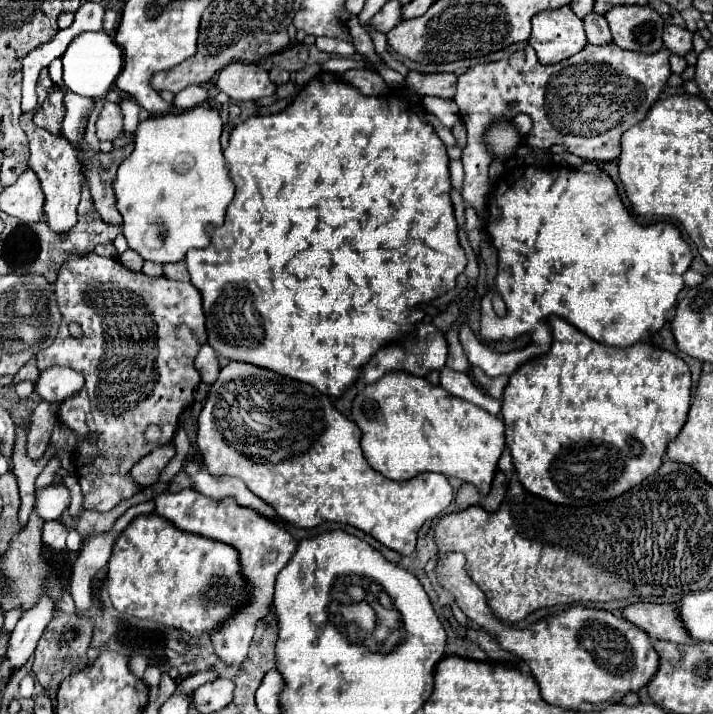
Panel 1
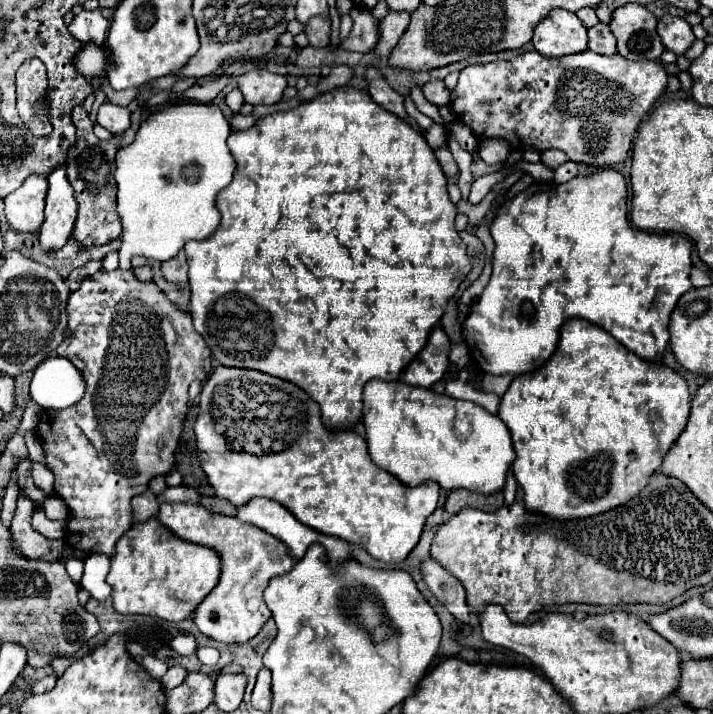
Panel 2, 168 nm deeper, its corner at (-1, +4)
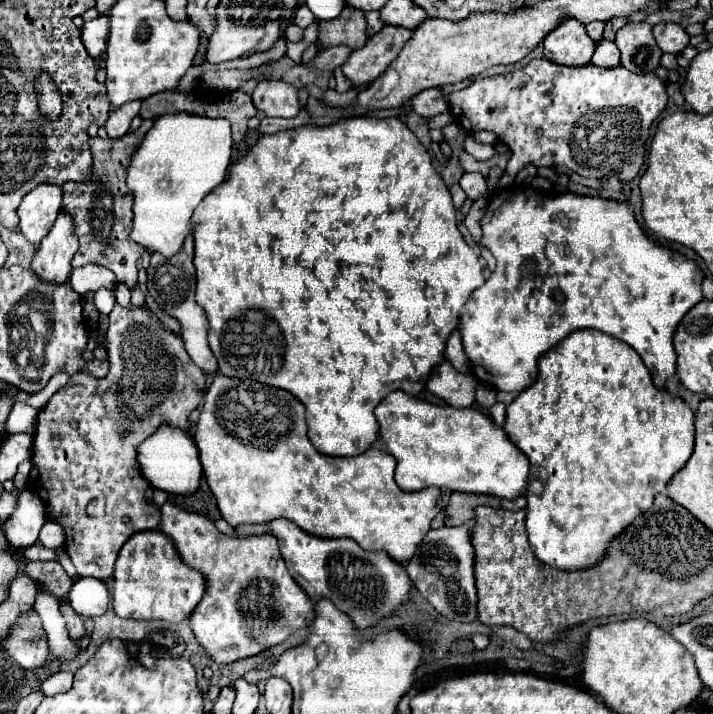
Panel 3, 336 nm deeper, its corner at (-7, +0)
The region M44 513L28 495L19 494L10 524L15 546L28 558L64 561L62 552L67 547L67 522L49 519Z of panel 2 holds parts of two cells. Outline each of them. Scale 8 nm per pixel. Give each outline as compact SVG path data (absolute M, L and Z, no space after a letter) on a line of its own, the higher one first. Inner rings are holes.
M19 494L15 503L14 517L10 524L17 550L28 558L53 562L64 561L62 552L67 547L67 541L65 538L47 539L35 531L32 526L35 508L35 502L28 495Z
M36 507L32 516L32 526L35 531L47 539L63 539L67 535L67 522L52 520L46 517L41 507Z

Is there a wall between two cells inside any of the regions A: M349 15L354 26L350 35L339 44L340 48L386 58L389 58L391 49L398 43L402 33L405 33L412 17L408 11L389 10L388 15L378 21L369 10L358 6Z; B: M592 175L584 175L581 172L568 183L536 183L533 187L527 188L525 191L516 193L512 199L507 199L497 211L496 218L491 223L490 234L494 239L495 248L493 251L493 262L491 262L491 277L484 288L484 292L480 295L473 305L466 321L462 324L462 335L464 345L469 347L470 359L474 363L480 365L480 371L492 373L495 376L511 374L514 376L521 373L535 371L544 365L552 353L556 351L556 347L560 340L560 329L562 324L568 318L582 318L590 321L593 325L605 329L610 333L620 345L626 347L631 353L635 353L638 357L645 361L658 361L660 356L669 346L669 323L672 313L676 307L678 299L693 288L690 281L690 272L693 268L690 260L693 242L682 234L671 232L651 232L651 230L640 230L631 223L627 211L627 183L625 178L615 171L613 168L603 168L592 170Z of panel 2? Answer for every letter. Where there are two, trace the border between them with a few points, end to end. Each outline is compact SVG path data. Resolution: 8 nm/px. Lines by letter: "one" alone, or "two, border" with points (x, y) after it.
A: two, border (379, 21), (378, 40), (372, 53)
B: one

